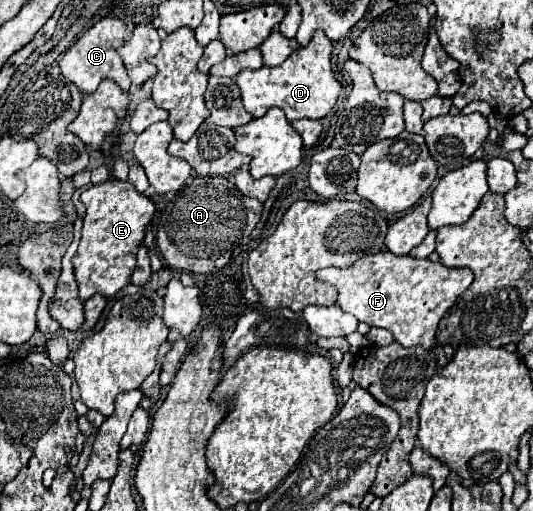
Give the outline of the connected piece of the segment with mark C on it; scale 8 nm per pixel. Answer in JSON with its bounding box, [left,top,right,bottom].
[59,17,131,93]

